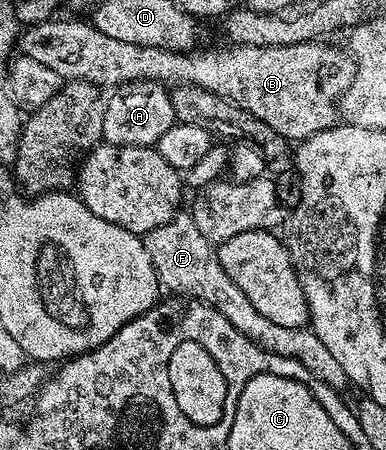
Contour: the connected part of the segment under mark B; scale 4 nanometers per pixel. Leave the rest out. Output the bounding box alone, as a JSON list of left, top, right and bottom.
[19,20,357,143]

